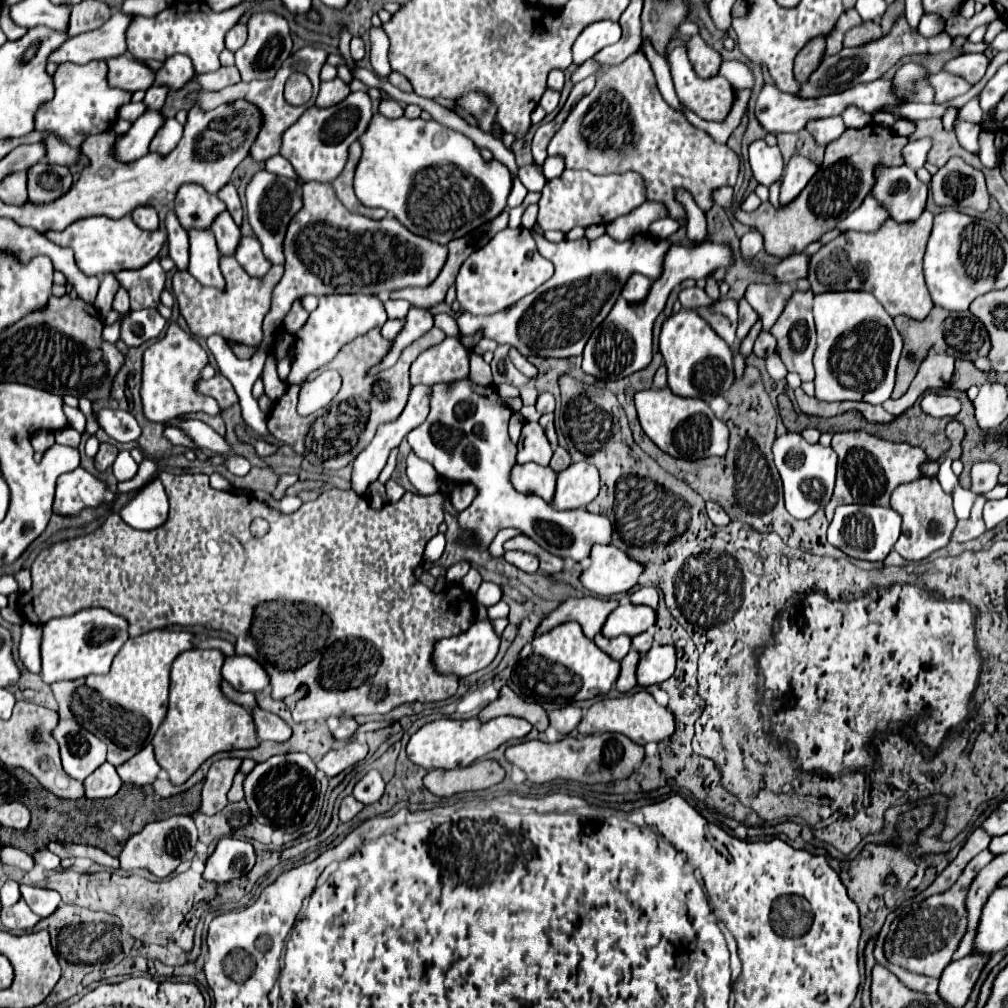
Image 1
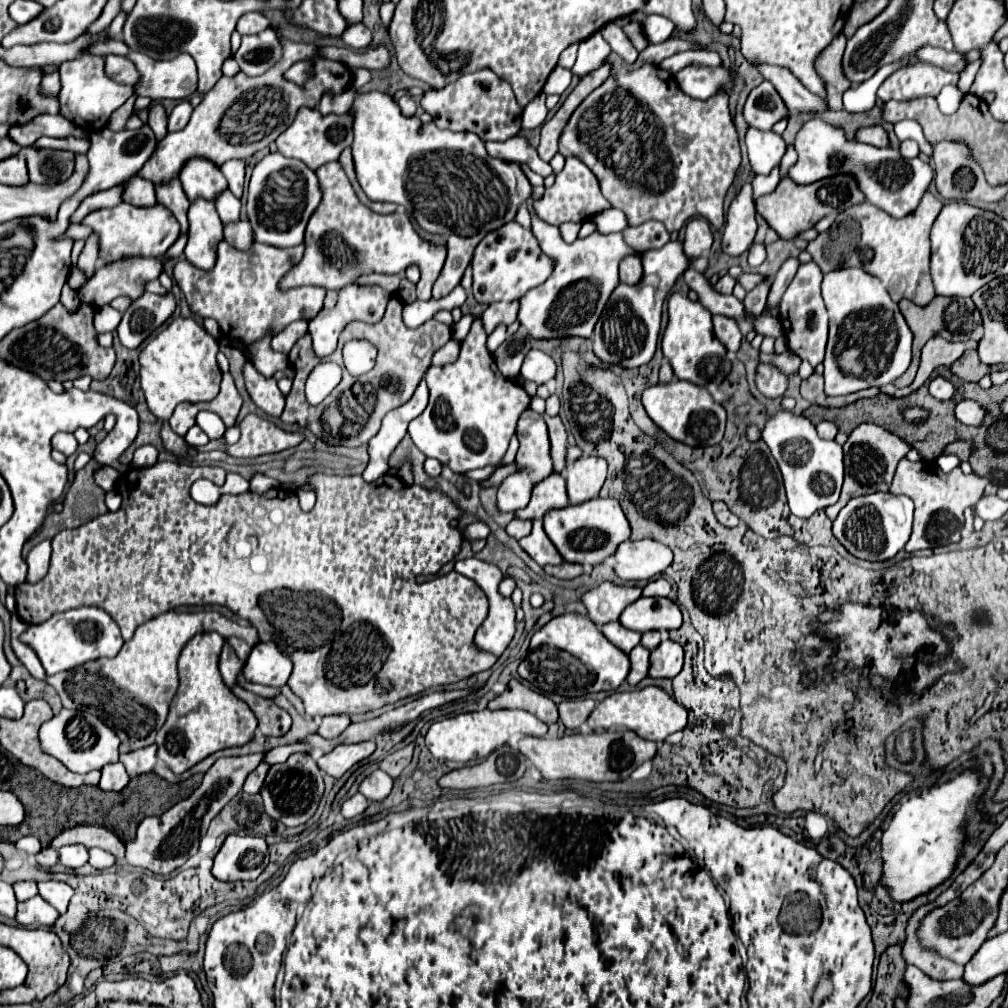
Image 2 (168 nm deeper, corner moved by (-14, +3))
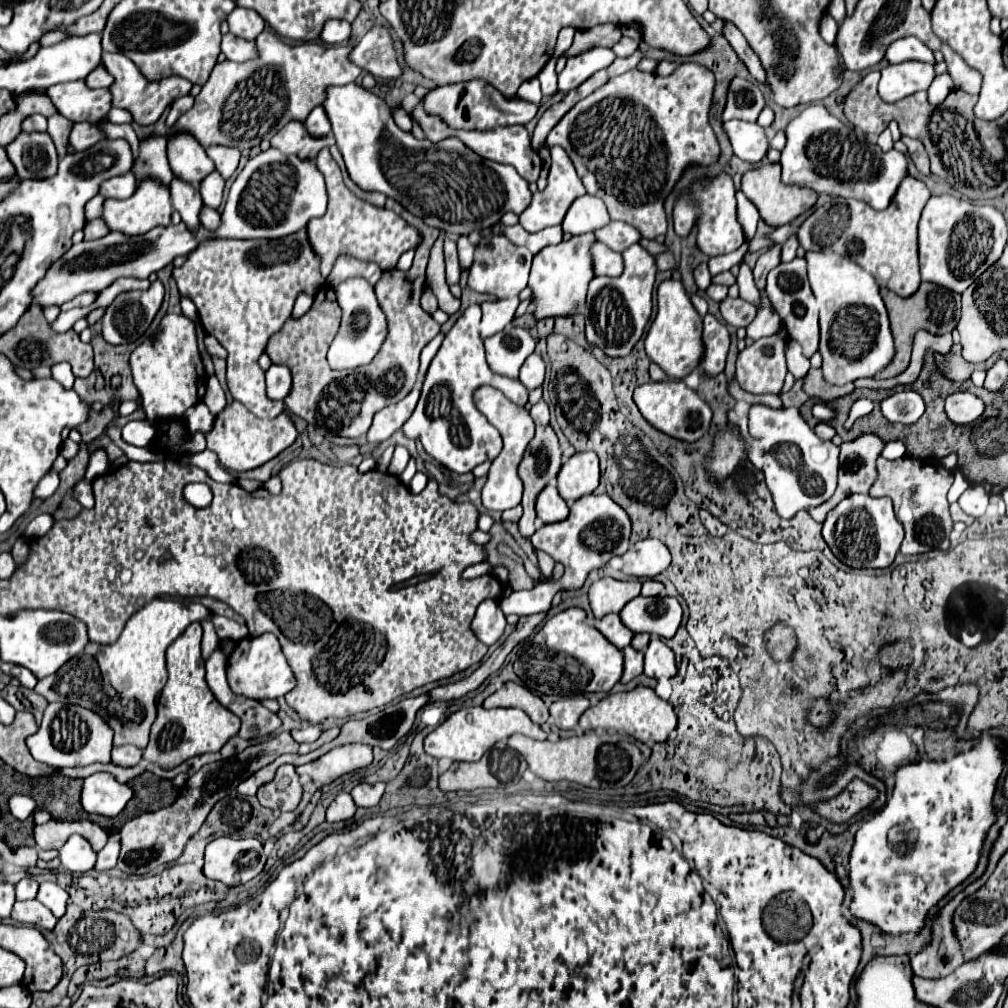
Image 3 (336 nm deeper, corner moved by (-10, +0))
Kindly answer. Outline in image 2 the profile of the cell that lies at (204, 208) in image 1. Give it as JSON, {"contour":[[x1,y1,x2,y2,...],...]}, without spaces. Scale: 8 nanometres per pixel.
{"contour":[[194,158,182,166,180,182,190,200,196,198,214,200,222,190,228,188,220,168,214,162,202,158]]}

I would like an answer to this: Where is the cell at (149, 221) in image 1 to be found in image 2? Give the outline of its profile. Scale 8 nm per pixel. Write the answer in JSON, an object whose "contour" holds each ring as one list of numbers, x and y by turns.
{"contour":[[132,176,130,180,122,182,122,200,134,206,154,206,156,204,154,186,142,180,140,176]]}

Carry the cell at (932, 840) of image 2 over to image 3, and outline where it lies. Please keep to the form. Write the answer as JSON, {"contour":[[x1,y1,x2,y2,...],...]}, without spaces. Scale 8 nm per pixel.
{"contour":[[982,737,974,749,950,761,920,761,900,767,896,773,896,787,886,805,872,819,862,821,854,837,854,849,850,853,850,885,854,889,854,899,850,903,852,915,876,923,884,933,918,933,930,907,976,869,986,831,996,821,992,795,1000,771,1000,751,988,737]]}

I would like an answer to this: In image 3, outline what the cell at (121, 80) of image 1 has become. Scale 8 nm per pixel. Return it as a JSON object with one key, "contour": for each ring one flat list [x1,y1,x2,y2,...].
{"contour":[[100,63,100,65,86,77,86,83,88,83,88,87,94,87,94,89,98,89,98,87,110,87,110,85,114,83,114,77,106,71,104,63]]}

